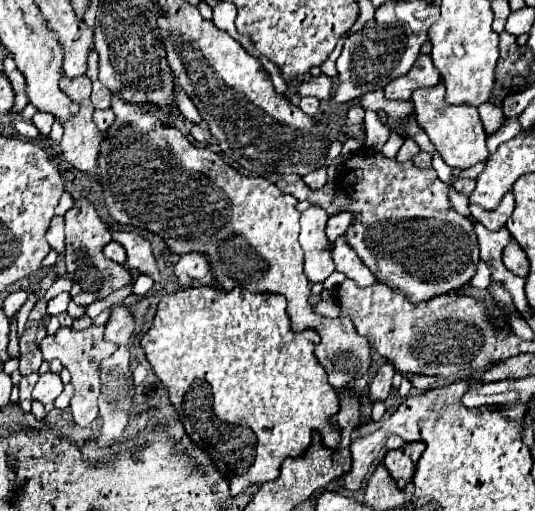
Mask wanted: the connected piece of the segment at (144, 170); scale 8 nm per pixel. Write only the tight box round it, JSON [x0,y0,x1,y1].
[98,93,370,389]

